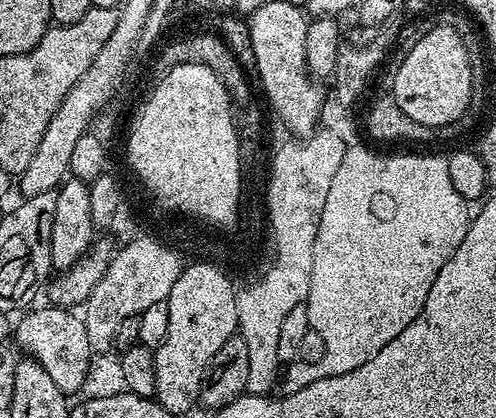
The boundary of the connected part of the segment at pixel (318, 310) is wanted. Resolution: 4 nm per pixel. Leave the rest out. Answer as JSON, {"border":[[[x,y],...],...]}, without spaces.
{"border":[[[348,147],[345,158],[341,158],[341,166],[337,166],[337,174],[333,174],[333,182],[329,185],[329,194],[325,197],[325,206],[319,215],[317,226],[317,238],[313,242],[313,270],[309,282],[309,294],[306,298],[307,313],[311,328],[321,334],[325,342],[324,358],[316,364],[303,364],[291,362],[282,369],[281,388],[284,393],[296,392],[309,382],[317,382],[321,378],[333,378],[337,374],[349,374],[349,370],[357,370],[358,364],[370,364],[373,354],[379,353],[382,348],[387,348],[389,342],[397,338],[413,322],[413,318],[419,317],[425,306],[425,298],[429,298],[429,286],[433,286],[433,278],[445,266],[445,262],[461,246],[461,238],[465,238],[467,227],[471,225],[473,216],[469,211],[468,201],[457,194],[457,189],[449,178],[449,166],[447,156],[382,156],[379,152],[370,152],[367,148]]]}

